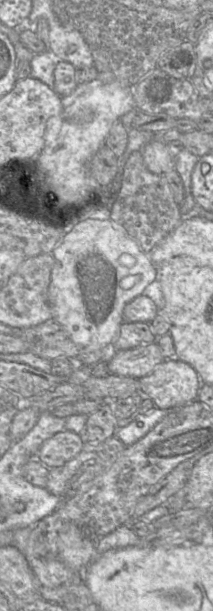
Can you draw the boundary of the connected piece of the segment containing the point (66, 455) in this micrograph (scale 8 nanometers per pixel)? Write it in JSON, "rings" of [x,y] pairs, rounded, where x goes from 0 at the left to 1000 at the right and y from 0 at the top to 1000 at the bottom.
{"rings":[[[300,704],[197,727],[169,751],[230,768],[291,764],[371,743],[394,725],[394,710]]]}

